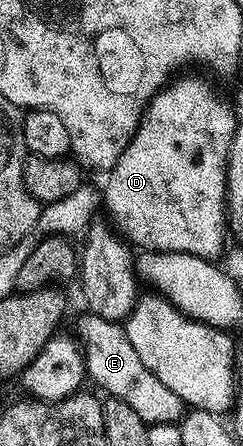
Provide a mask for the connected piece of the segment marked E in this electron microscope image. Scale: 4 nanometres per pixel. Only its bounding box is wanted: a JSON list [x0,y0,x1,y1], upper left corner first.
[76,313,186,425]

